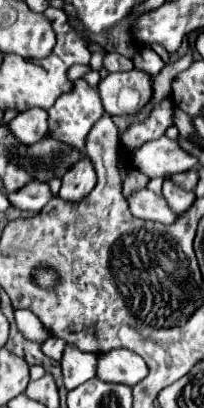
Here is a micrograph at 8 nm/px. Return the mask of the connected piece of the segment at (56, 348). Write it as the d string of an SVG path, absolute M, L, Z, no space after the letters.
M49 336L49 338L41 344L43 354L49 356L49 358L53 358L53 360L61 360L63 348L65 348L65 342L61 342L57 336Z

